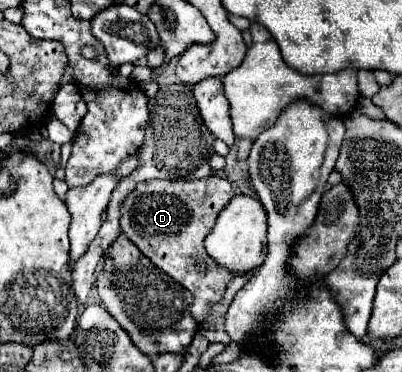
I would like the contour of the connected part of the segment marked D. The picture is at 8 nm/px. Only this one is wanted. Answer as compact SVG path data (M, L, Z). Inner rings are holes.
M214 174L200 180L148 180L136 186L120 210L122 232L160 270L194 294L192 316L198 322L210 314L212 304L224 296L226 284L234 278L234 274L218 266L202 246L206 234L214 228L220 210L228 206L234 194L234 186L226 178ZM200 262L206 264L206 270L198 270Z

